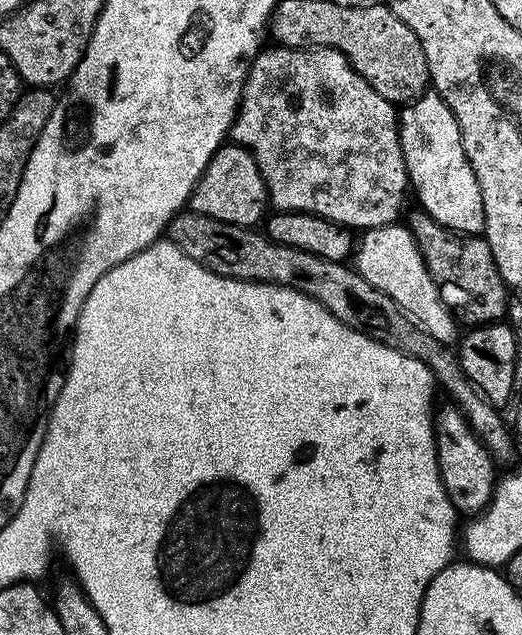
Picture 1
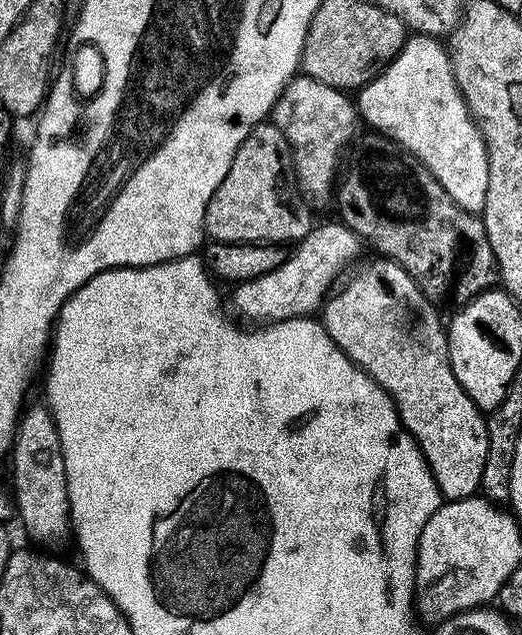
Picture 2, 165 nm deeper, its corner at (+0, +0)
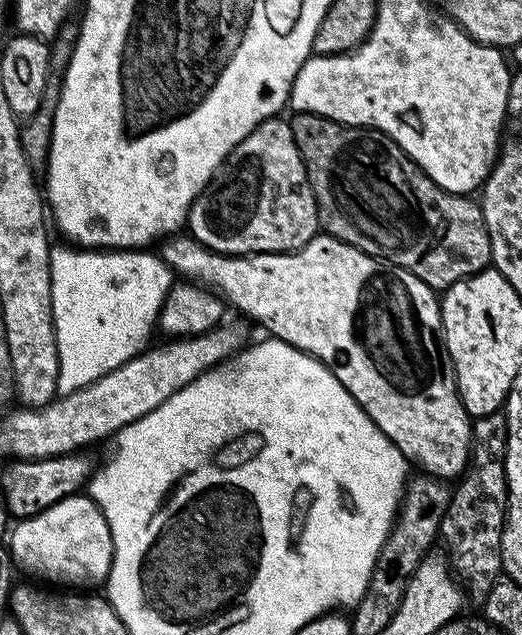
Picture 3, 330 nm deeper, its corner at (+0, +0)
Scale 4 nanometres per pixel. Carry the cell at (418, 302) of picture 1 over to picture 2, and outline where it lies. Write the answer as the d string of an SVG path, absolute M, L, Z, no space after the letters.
M339 222L317 223L284 257L278 270L262 274L253 280L237 283L232 292L232 304L252 322L293 320L296 316L311 317L323 305L332 283L344 272L344 267L362 249L360 237Z

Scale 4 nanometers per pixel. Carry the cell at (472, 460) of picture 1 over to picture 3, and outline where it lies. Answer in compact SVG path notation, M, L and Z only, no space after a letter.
M177 234L167 237L159 245L161 248L158 248L158 255L177 277L188 282L199 282L215 290L231 307L233 304L238 311L245 312L252 320L257 320L268 331L265 333L269 337L286 342L324 363L332 371L334 378L338 378L338 382L342 382L342 386L358 402L361 410L371 418L374 426L378 426L378 430L382 430L382 434L390 438L392 445L402 453L409 465L416 467L417 464L420 467L417 469L421 473L434 476L437 480L455 481L464 475L464 469L467 468L472 454L472 420L464 409L464 403L460 401L460 391L456 388L452 359L444 345L444 327L440 317L440 300L437 293L430 286L426 286L426 282L422 282L417 276L407 272L405 268L387 263L375 255L367 256L362 249L355 248L354 245L348 243L347 239L336 240L330 235L318 234L297 252L257 252L251 256L225 256L222 252L212 252L205 248L204 245L193 240L191 235Z

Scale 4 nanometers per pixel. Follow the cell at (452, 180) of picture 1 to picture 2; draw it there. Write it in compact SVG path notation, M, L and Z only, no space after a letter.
M409 35L400 53L384 67L384 71L359 89L358 111L363 123L372 127L369 129L387 136L389 140L417 156L428 167L430 174L438 178L446 194L450 194L450 198L454 198L458 206L473 214L483 213L488 185L488 151L454 78L452 57L437 37Z

